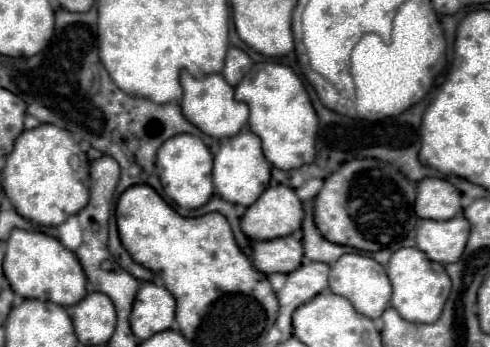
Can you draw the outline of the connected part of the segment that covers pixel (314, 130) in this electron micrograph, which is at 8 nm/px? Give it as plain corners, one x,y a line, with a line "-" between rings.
259,62
235,88
235,98
249,106
251,132
261,138
265,158
279,170
295,170
315,158
319,120
299,76
277,62

